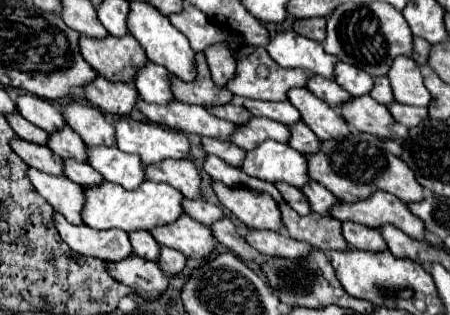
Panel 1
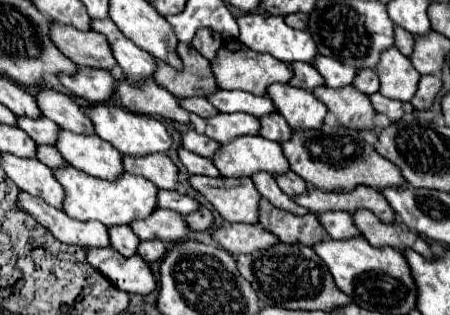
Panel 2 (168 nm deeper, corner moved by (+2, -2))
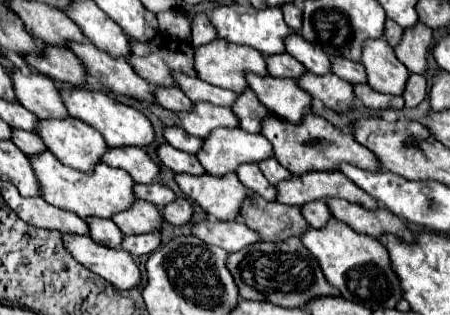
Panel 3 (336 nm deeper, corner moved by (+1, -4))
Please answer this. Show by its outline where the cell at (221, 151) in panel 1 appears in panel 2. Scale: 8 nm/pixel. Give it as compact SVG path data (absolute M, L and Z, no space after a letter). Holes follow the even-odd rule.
M190 129L190 131L186 131L186 133L182 135L182 147L188 149L188 151L192 151L192 153L196 153L196 155L212 157L214 151L216 151L220 145L218 145L214 139L206 137L206 135L200 135L200 133L196 133L194 129Z

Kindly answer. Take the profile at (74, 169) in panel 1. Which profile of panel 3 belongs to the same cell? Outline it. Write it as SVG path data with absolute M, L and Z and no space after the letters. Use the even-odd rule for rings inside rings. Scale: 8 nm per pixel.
M13 129L13 139L11 139L25 155L39 155L43 151L47 151L47 145L43 143L43 139L39 139L37 133L27 133L27 131L19 131Z

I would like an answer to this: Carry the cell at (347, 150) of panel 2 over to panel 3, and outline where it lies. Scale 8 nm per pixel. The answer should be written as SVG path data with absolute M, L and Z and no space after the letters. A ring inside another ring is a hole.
M309 113L299 125L287 123L271 115L271 119L263 123L261 133L271 141L275 159L297 177L309 171L337 171L339 163L355 163L355 167L363 167L365 171L379 171L379 161L367 147L355 141L351 133L343 133L341 129L333 127L329 121L319 119L313 113Z

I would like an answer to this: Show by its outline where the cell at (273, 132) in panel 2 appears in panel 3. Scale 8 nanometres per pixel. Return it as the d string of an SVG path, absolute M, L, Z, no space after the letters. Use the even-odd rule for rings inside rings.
M243 91L237 101L235 101L235 115L239 119L239 127L249 131L249 133L261 133L261 125L265 121L265 117L269 117L269 111L259 103L259 99L255 97L255 93Z

